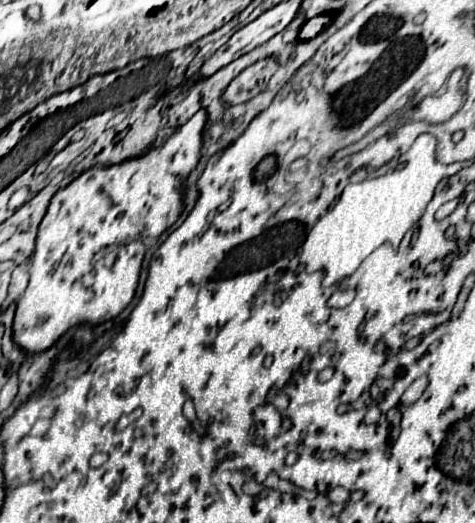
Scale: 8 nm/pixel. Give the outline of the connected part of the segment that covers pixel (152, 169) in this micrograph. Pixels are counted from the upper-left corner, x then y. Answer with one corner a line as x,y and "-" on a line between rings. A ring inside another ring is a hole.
200,111
166,141
152,147
146,157
108,169
86,169
56,193
40,223
36,253
28,263
28,291
16,309
16,343
24,351
44,351
72,325
84,321
98,325
116,317
132,301
144,259
142,241
148,235
164,233
178,219
182,211
180,183
200,159
207,119
207,113
-
104,173
110,175
110,183
104,183
-
108,201
114,201
112,207
108,207
-
86,211
102,211
108,217
102,219
98,229
88,231

